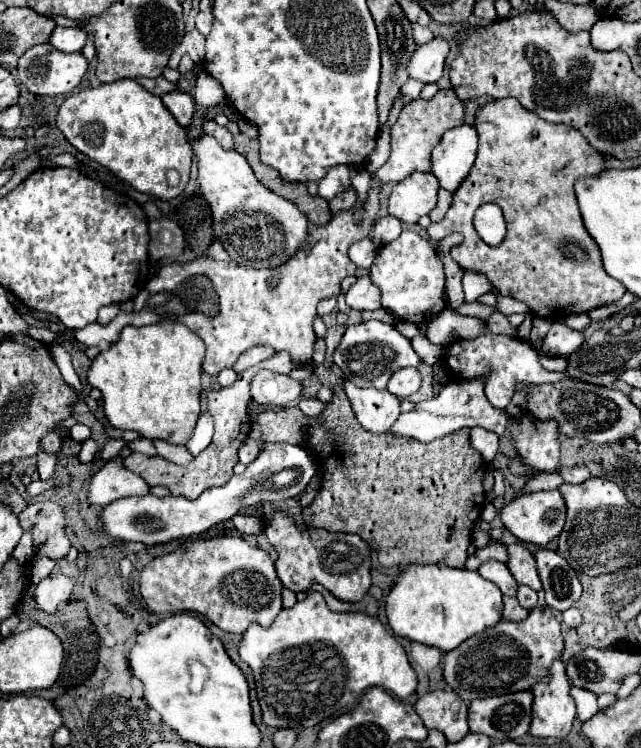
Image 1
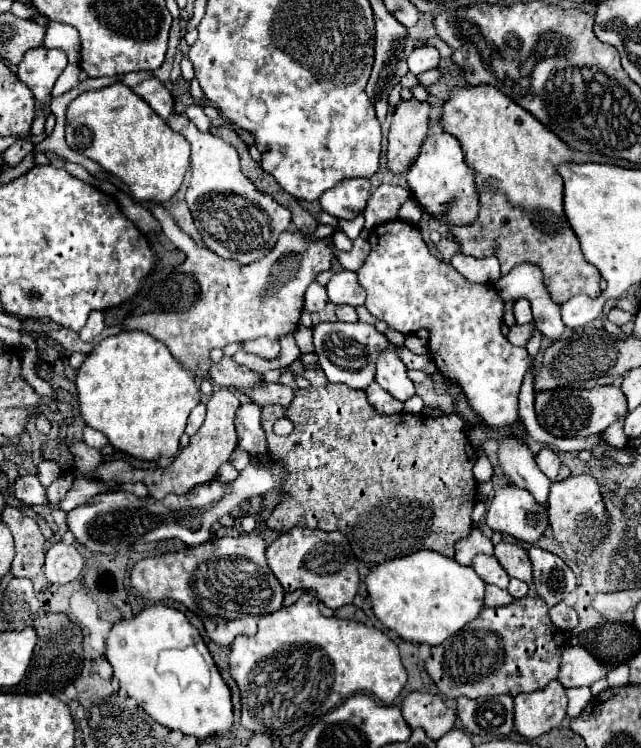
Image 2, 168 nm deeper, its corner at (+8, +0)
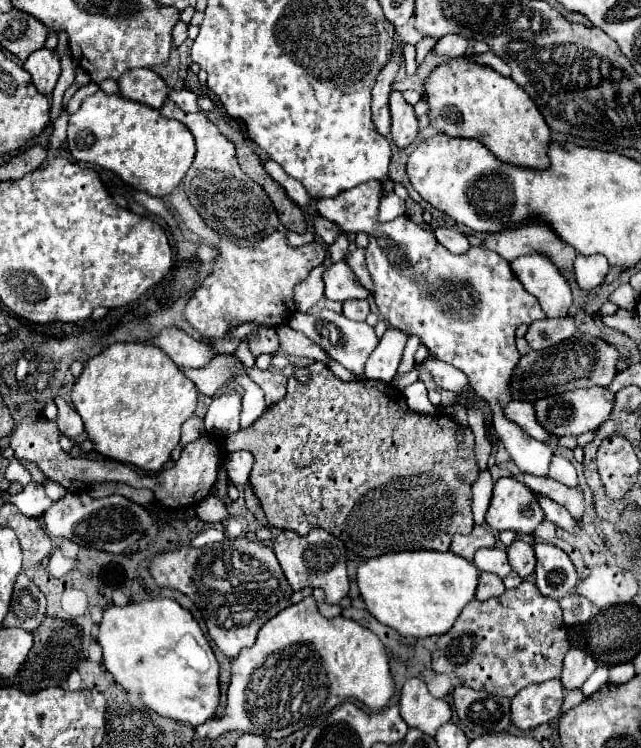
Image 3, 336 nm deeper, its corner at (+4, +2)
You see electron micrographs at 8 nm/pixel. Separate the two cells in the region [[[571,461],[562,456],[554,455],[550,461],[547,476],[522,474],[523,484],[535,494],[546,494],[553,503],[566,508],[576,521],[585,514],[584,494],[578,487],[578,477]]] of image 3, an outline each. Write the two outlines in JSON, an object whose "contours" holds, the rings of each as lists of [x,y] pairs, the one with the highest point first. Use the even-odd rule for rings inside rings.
{"contours":[[[[554,455],[550,461],[547,477],[563,482],[567,486],[578,486],[577,471],[570,462],[562,456]]],[[[522,474],[523,484],[528,486],[535,494],[546,494],[553,503],[558,503],[566,508],[576,521],[580,521],[585,514],[584,494],[578,486],[567,486],[547,476],[534,476]]]]}

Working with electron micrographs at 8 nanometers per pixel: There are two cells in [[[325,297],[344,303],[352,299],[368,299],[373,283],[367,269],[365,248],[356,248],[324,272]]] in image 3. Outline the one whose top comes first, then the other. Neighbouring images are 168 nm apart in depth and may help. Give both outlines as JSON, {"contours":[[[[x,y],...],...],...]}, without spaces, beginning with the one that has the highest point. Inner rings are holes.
{"contours":[[[[356,248],[352,250],[350,254],[345,253],[343,256],[346,264],[349,265],[354,275],[358,277],[358,280],[365,285],[366,289],[372,293],[373,283],[369,275],[369,270],[367,269],[367,264],[365,260],[365,248]]],[[[344,259],[328,267],[323,280],[325,297],[329,300],[344,303],[346,300],[363,300],[371,297],[370,291],[358,280]]]]}

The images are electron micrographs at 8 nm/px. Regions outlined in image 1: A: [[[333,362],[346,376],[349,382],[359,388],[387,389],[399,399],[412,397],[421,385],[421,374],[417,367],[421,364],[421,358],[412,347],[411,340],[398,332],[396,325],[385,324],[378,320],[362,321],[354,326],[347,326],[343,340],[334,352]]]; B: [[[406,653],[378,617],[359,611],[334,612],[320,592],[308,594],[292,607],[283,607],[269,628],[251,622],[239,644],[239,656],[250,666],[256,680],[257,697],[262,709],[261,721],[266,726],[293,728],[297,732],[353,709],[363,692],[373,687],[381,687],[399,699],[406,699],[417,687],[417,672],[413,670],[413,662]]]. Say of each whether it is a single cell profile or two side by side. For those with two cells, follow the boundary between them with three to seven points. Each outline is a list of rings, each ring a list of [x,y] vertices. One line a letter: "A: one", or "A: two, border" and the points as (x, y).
A: two, border (416, 367), (406, 366), (398, 369), (388, 379), (387, 388)
B: one

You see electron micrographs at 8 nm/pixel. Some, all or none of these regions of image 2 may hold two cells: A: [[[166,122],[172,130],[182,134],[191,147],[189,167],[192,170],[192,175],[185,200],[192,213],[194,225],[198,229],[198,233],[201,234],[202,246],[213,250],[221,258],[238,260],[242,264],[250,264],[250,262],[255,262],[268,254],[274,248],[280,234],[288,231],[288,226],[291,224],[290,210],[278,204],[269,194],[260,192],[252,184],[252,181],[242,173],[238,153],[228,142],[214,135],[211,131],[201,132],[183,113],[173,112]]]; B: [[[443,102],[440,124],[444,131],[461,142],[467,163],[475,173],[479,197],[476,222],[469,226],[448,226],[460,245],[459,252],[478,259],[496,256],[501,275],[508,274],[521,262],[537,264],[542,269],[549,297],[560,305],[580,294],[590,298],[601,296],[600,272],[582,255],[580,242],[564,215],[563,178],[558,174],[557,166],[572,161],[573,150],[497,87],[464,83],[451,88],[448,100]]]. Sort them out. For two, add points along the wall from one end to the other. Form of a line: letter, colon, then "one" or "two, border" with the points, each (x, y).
A: one
B: one

